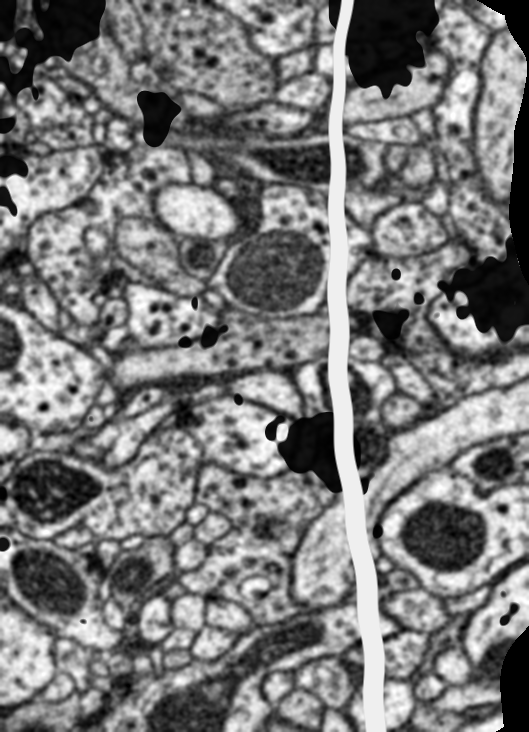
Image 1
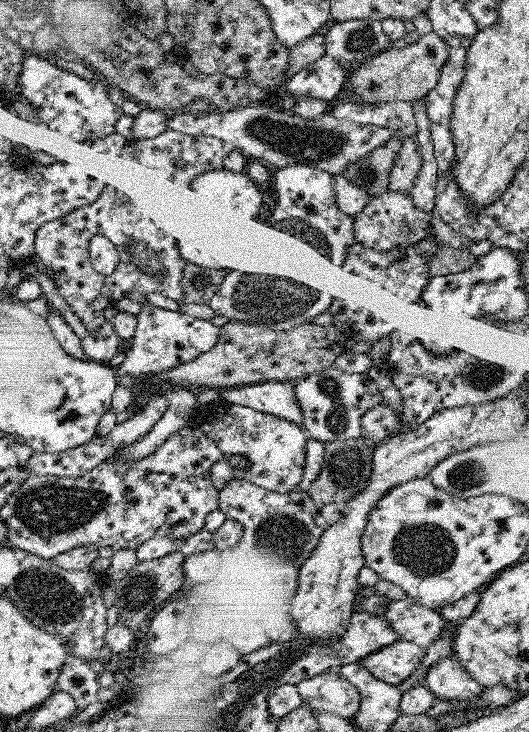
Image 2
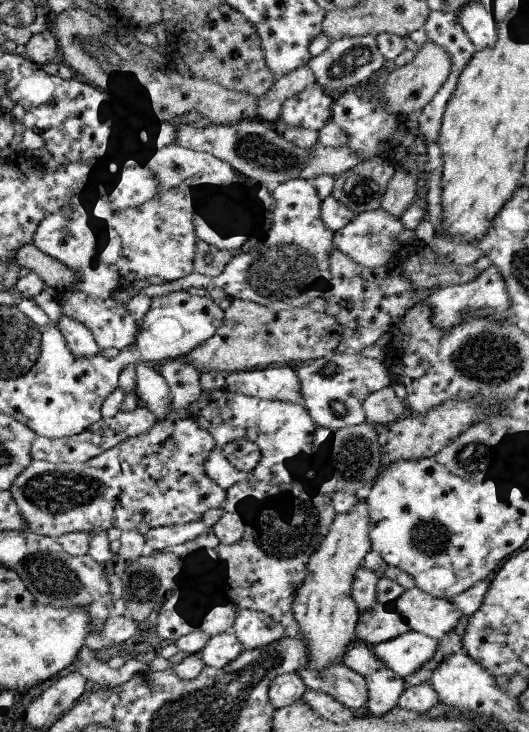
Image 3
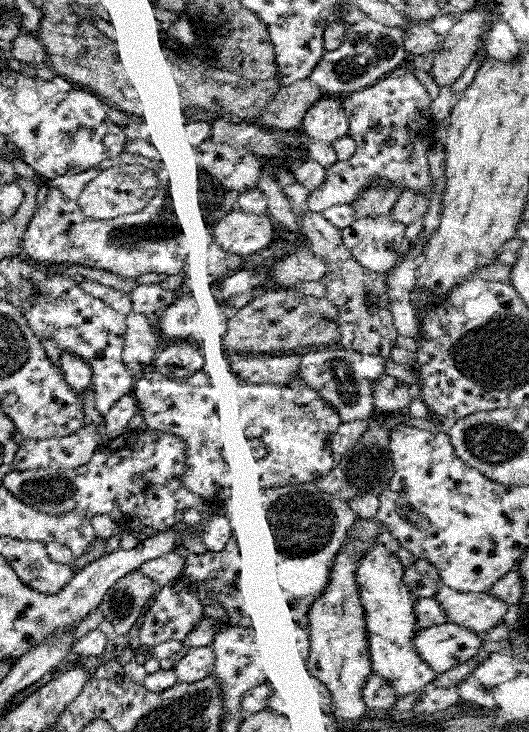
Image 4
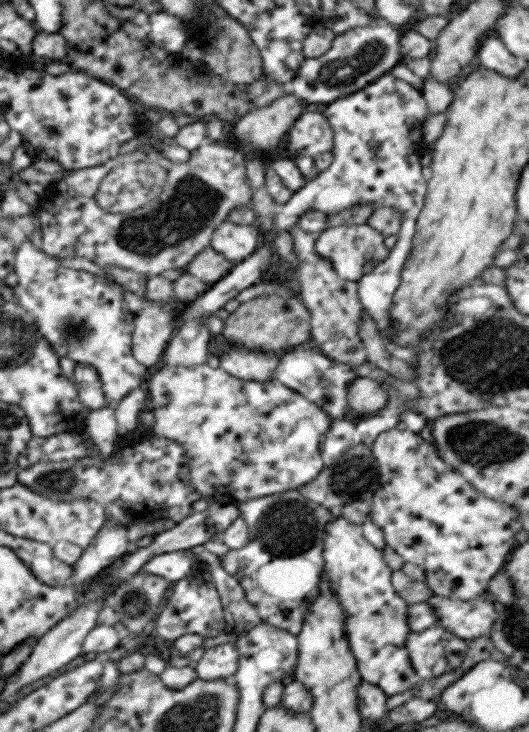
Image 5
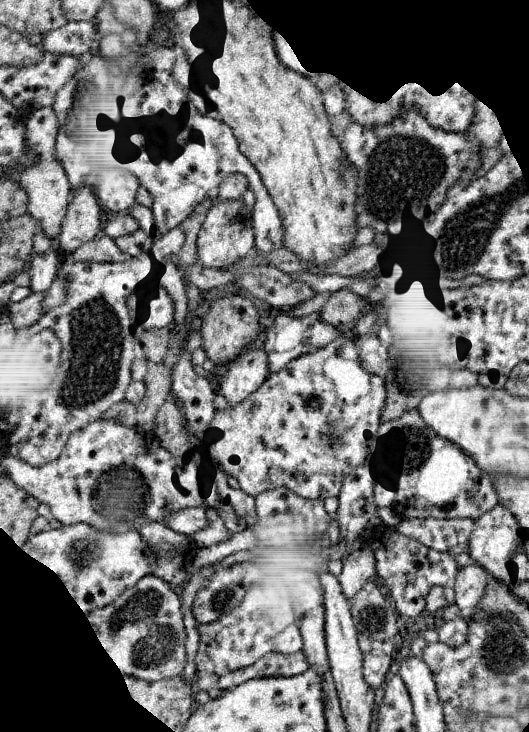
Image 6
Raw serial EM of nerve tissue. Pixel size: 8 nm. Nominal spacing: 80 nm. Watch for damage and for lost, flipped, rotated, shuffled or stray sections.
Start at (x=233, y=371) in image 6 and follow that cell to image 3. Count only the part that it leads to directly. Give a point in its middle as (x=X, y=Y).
(x=282, y=384)

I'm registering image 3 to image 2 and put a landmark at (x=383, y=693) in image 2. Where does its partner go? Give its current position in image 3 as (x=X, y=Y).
(x=387, y=683)

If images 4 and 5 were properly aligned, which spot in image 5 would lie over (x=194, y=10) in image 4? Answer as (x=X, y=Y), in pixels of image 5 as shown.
(x=177, y=15)

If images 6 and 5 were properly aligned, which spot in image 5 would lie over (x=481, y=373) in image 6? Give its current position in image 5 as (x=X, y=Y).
(x=393, y=541)

